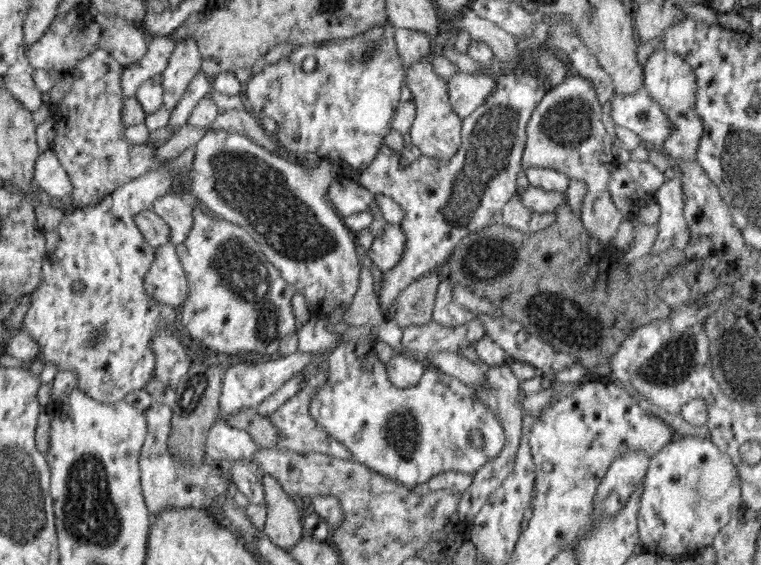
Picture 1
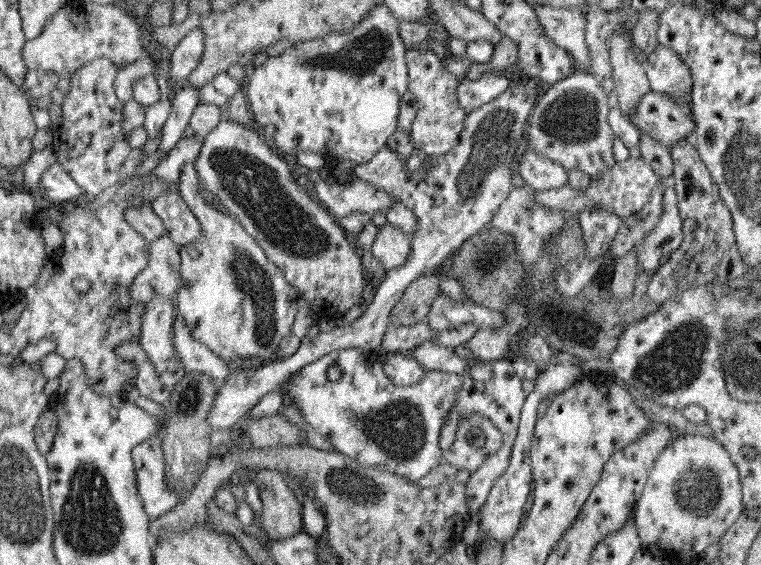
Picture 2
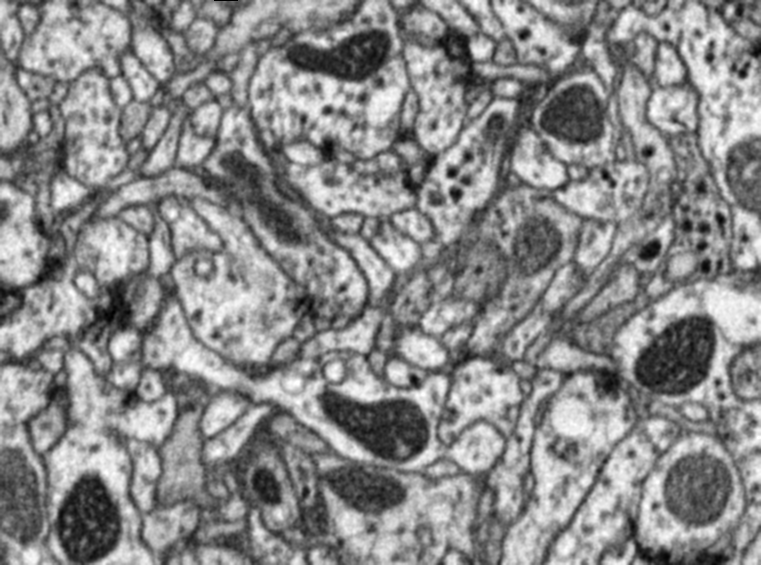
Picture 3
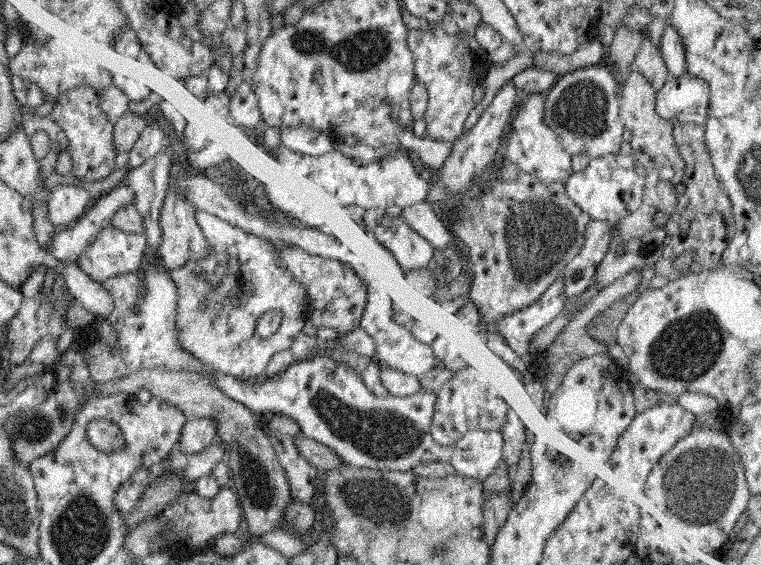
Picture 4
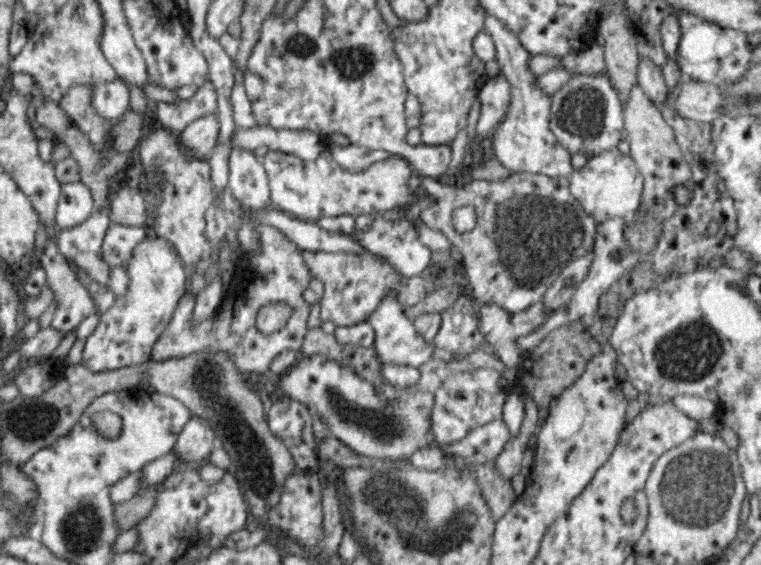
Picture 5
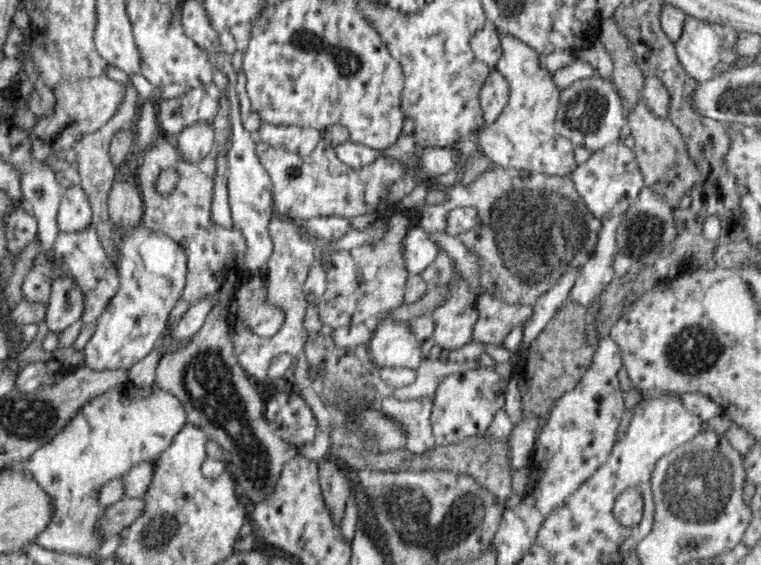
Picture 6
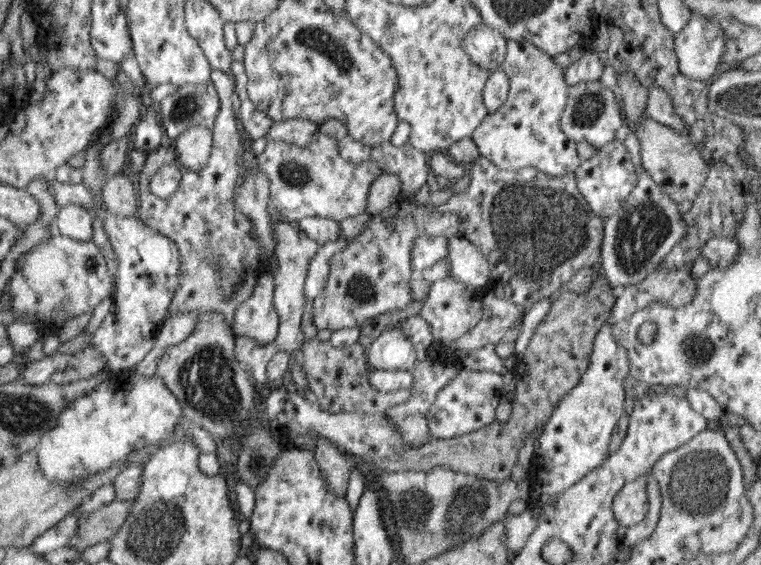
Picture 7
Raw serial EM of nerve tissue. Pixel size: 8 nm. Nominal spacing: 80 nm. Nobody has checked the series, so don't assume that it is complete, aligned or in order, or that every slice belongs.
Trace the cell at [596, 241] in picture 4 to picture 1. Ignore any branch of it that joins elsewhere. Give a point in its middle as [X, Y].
[566, 133]

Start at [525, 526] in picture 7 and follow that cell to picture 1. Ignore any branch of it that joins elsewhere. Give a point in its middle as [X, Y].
[573, 444]

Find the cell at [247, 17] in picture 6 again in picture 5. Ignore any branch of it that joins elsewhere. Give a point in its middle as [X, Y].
[229, 7]

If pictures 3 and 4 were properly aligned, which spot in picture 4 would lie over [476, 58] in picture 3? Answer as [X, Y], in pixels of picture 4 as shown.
[483, 49]

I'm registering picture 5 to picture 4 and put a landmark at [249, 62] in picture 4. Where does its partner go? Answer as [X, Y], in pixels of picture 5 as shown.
[242, 70]

